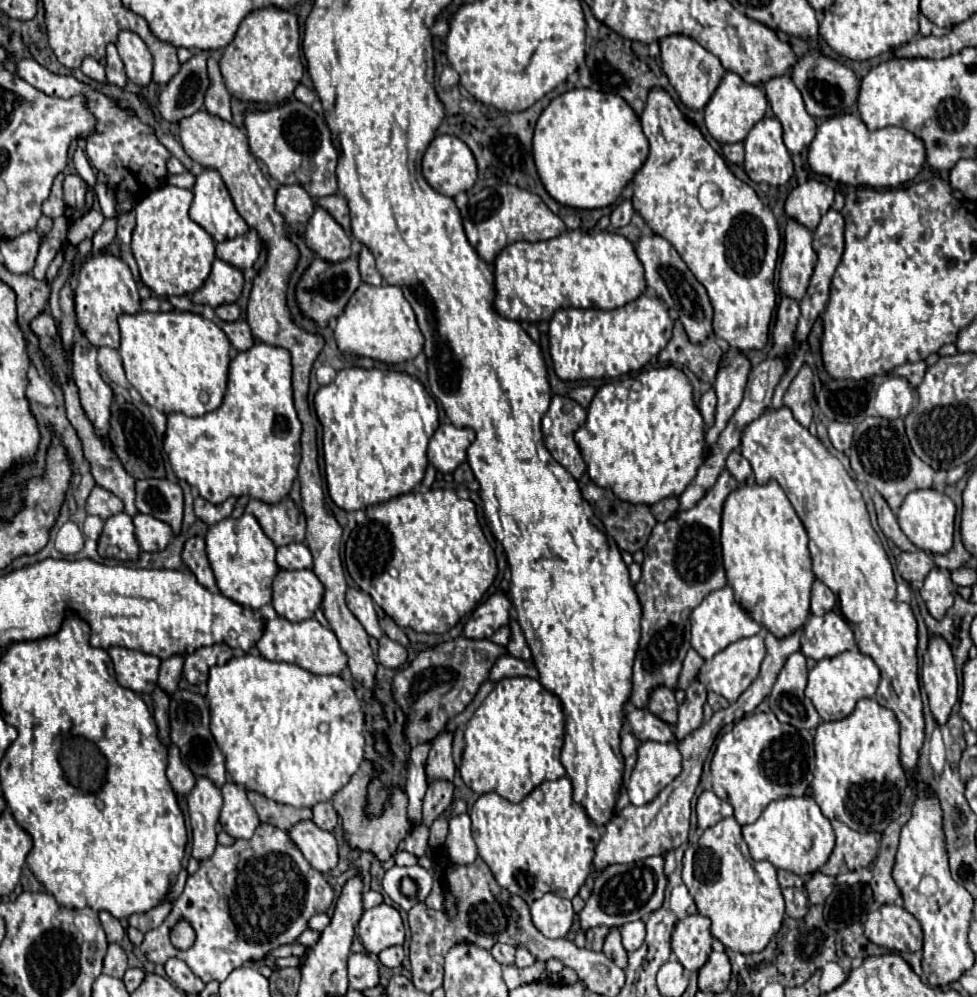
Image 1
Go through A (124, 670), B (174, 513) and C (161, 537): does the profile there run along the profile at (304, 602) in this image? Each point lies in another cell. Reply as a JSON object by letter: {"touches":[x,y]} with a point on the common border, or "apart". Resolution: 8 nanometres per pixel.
{"A":"apart","B":"apart","C":"apart"}

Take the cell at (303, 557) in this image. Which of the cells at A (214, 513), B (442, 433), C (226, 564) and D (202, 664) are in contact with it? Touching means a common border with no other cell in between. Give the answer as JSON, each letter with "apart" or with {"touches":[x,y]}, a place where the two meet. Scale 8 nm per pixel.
{"A":"apart","B":"apart","C":{"touches":[275,559]},"D":"apart"}

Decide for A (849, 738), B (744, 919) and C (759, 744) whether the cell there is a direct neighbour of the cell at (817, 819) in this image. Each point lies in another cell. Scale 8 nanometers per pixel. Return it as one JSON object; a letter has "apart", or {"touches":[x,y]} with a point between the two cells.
{"A":{"touches":[819,807]},"B":{"touches":[750,853]},"C":{"touches":[770,802]}}

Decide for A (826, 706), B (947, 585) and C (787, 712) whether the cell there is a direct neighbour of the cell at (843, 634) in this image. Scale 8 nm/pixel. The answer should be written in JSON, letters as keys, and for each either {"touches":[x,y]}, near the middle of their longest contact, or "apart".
{"A":{"touches":[835,654]},"B":"apart","C":{"touches":[804,655]}}

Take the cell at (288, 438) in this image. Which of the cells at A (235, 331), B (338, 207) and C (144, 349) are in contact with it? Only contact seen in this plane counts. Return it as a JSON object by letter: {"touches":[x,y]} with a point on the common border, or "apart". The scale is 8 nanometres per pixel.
{"A":{"touches":[248,349]},"B":"apart","C":{"touches":[213,410]}}

